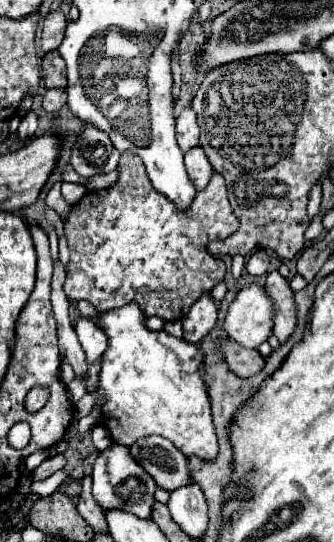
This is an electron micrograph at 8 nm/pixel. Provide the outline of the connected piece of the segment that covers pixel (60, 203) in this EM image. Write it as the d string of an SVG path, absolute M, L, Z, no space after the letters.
M56 183L52 189L50 189L50 193L48 193L48 197L46 197L46 205L52 209L52 211L56 211L58 215L60 215L60 219L64 219L66 215L68 215L68 211L70 211L70 203L62 197L62 193L60 193L60 183Z

